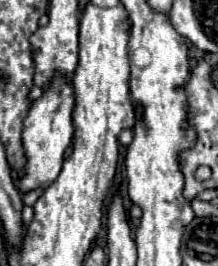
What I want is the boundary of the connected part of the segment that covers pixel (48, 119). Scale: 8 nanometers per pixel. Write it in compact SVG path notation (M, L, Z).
M59 76L53 80L51 90L45 90L43 98L33 102L23 126L23 150L27 162L25 162L25 172L19 178L21 194L37 188L47 188L59 176L63 164L63 152L73 138L73 124L71 124L73 104L75 104L73 88L67 86Z

